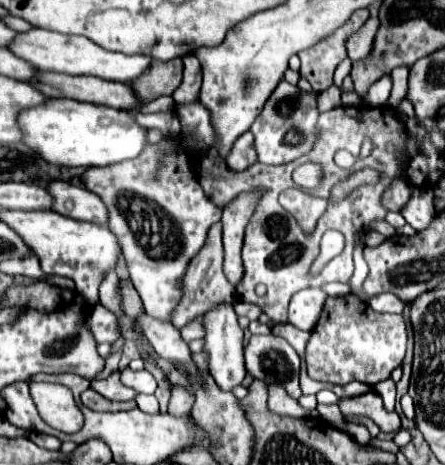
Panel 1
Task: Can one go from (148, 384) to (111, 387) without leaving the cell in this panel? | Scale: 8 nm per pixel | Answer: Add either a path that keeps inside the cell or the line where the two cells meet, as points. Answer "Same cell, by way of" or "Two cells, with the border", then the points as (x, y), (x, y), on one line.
Two cells, with the border (121, 369), (121, 381), (126, 386), (128, 386), (128, 388), (132, 388), (132, 390), (135, 390), (137, 393)

